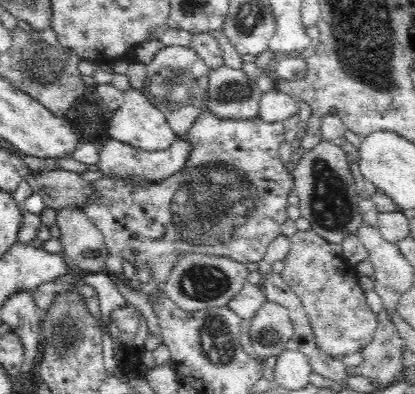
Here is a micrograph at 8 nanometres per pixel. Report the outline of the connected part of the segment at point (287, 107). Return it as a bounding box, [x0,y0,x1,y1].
[258,89,299,123]

